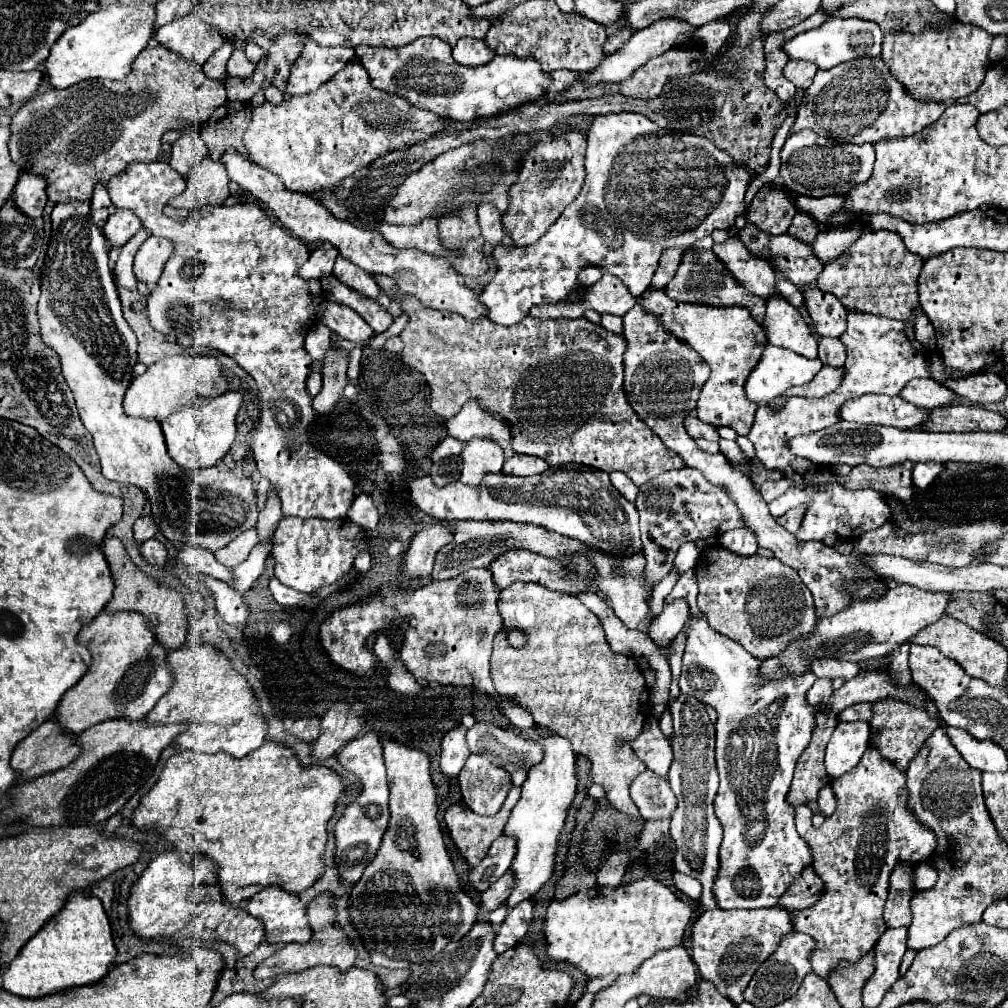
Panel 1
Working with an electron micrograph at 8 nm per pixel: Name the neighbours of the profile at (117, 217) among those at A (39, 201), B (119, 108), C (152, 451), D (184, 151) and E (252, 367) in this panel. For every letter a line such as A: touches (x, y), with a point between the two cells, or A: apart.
A: apart
B: apart
C: touches (106, 238)
D: apart
E: touches (134, 213)

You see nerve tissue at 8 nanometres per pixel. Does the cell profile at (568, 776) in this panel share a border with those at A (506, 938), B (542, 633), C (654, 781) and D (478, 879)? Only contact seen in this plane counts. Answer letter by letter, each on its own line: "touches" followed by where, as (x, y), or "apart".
A: touches (520, 902)
B: touches (567, 740)
C: apart
D: touches (515, 846)

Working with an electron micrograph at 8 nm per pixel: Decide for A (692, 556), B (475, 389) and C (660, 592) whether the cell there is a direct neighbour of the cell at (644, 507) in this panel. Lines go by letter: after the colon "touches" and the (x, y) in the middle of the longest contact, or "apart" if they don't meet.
A: touches (678, 549)
B: touches (661, 474)
C: touches (663, 577)

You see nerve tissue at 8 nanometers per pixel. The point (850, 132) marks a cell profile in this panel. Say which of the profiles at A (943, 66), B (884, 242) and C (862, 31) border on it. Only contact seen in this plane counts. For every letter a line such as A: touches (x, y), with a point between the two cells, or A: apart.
A: touches (907, 87)
B: apart
C: touches (849, 60)

